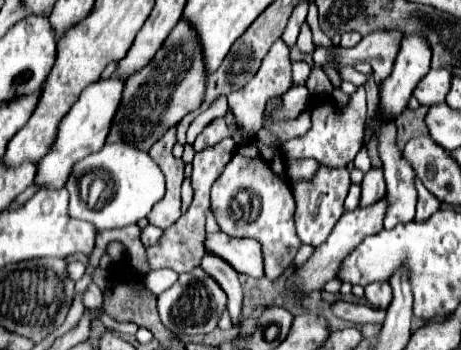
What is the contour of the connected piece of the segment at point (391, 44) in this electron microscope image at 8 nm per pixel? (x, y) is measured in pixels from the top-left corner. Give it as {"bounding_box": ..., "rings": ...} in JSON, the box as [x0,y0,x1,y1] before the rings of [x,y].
{"bounding_box":[337,30,401,86],"rings":[[[377,30],[369,32],[369,36],[363,36],[361,42],[355,48],[337,48],[337,60],[345,66],[355,66],[357,62],[367,62],[373,68],[375,84],[381,86],[381,82],[391,74],[393,62],[399,52],[401,32],[395,30]]]}

